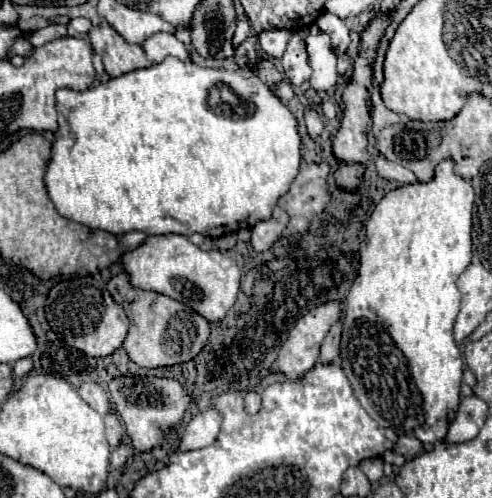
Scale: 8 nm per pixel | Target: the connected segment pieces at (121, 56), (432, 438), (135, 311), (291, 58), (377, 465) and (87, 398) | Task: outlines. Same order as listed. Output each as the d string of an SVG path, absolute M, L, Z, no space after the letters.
M108 22L92 26L90 42L94 50L102 56L104 68L112 78L150 66L142 46L128 44Z
M446 158L434 168L434 178L430 182L418 182L418 184L404 184L396 190L390 190L374 208L370 218L366 220L366 238L360 248L360 268L358 276L350 286L348 292L348 318L344 314L342 320L342 370L348 376L354 396L360 400L362 408L382 426L382 428L392 428L396 434L406 434L406 436L416 436L424 444L434 444L444 440L448 422L454 418L458 402L460 402L460 382L462 382L462 354L456 348L454 336L452 336L452 326L460 310L460 292L456 288L458 276L466 270L466 266L472 260L472 208L474 208L474 190L470 180L458 176L454 172L454 160Z
M126 272L114 276L108 282L108 292L112 294L114 302L118 302L126 310L126 316L130 320L130 330L124 340L124 350L128 352L134 364L144 368L160 368L160 366L174 366L180 362L188 362L208 342L210 326L206 318L202 318L198 312L190 310L188 306L164 294L134 288Z
M294 32L288 46L286 54L282 56L282 66L286 72L286 78L292 82L292 86L300 86L302 82L310 80L312 68L308 64L308 54L306 54L306 44L302 42L302 34Z
M379 457L365 459L359 467L371 482L379 481L384 476L383 461Z
M84 382L84 384L78 388L78 394L80 394L82 400L84 400L86 404L90 404L98 414L102 414L102 416L110 414L112 404L110 404L110 400L108 400L108 394L106 394L96 382Z

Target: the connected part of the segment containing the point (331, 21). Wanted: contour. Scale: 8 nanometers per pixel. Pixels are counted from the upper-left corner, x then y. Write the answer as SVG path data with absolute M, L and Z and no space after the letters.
M322 12L322 16L316 20L316 24L320 26L322 32L326 32L332 40L332 46L338 54L344 54L346 48L350 46L350 34L348 34L348 26L344 24L344 20L340 20L338 16L330 14L330 12Z

